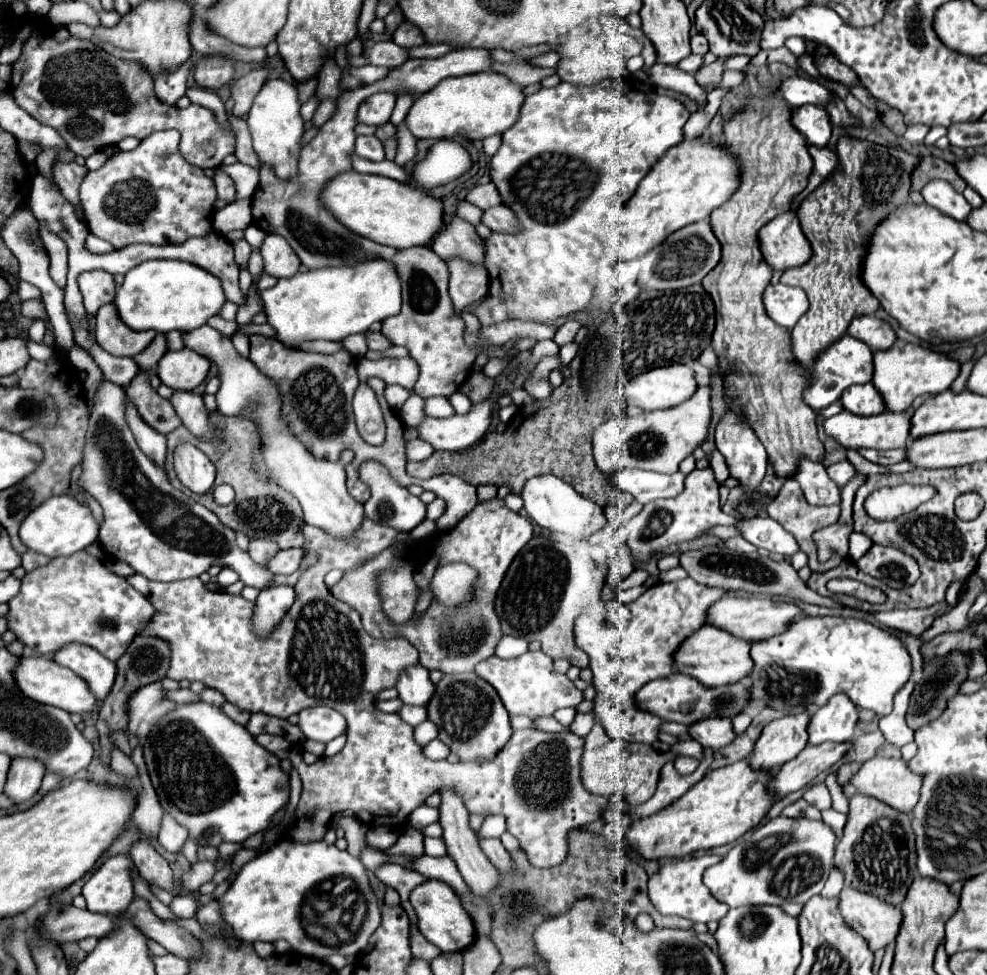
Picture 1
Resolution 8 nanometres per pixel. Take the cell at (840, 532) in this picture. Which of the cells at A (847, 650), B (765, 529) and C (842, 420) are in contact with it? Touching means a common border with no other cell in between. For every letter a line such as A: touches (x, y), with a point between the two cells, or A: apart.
A: apart
B: apart
C: apart

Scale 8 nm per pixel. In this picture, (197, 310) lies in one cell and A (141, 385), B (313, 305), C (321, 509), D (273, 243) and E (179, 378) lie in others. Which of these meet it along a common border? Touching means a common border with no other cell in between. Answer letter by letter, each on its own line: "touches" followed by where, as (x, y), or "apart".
A: apart
B: apart
C: touches (195, 328)
D: apart
E: apart

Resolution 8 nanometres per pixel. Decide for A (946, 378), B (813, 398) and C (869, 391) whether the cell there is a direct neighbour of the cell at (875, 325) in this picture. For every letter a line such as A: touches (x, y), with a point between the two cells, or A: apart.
A: touches (887, 348)
B: touches (860, 340)
C: apart

